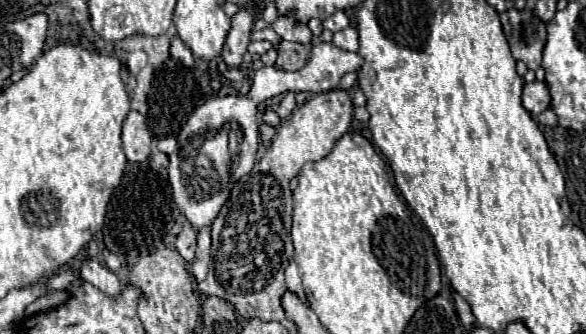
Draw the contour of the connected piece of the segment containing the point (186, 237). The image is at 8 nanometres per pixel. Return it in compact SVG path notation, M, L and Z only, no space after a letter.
M183 221L183 229L181 233L177 235L177 241L175 241L175 249L179 251L179 255L185 259L185 265L189 267L195 259L195 245L197 245L197 235L195 231L187 225L187 221Z

